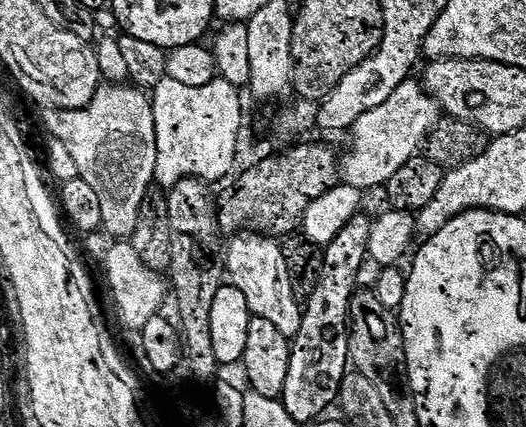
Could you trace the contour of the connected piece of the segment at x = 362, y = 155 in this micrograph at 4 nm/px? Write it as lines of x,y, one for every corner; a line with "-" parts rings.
407,81
399,85
394,93
388,97
388,101
377,106
370,112
364,113
355,121
352,128
354,140
350,143
350,152
340,159
340,179
343,184
354,186
360,192
369,192
369,187
385,188
389,179
406,161
419,154
422,140
435,130
440,108
434,99
426,92
421,82

